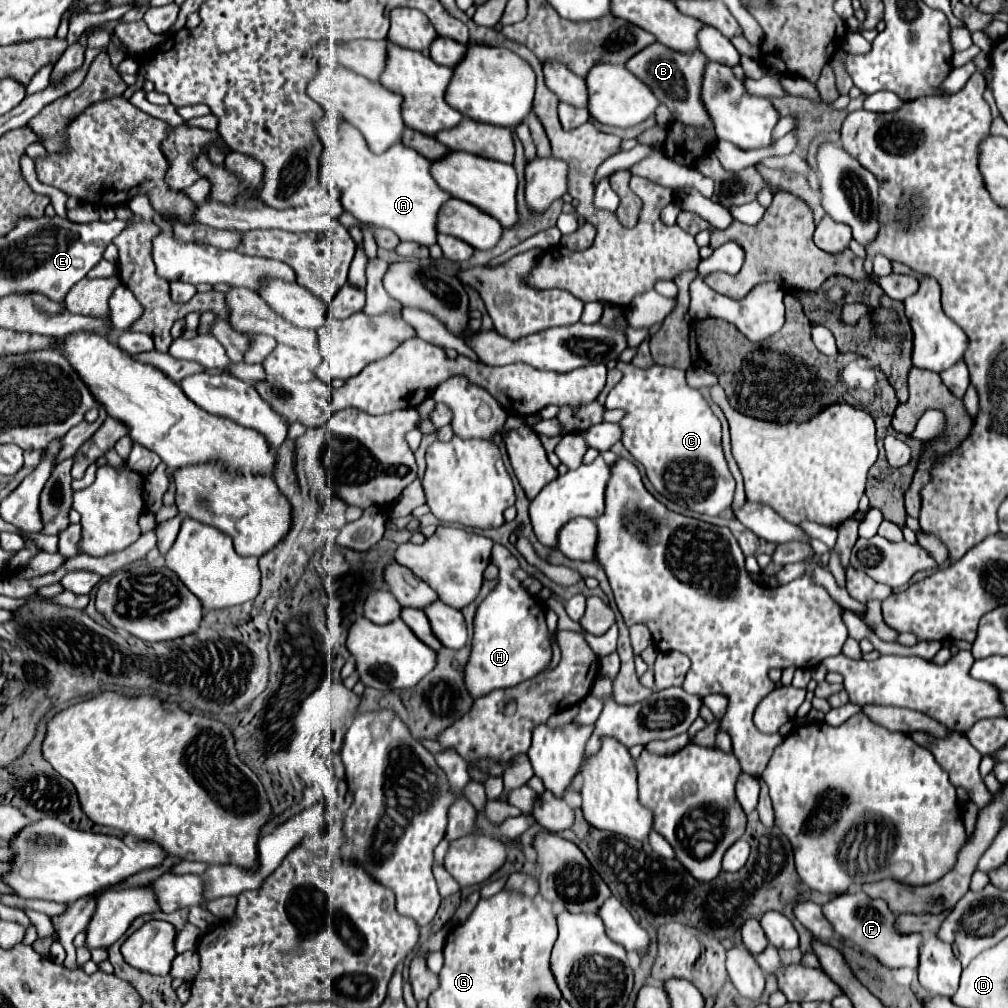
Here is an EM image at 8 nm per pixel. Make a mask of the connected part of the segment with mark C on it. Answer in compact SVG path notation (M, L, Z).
M617 363L617 369L623 371L623 379L611 389L605 407L607 409L623 409L627 415L619 423L623 427L623 445L625 449L645 467L645 473L663 497L677 503L679 507L705 513L705 515L719 515L723 509L731 507L735 479L727 467L721 449L721 423L709 409L707 401L701 397L699 391L693 391L687 381L685 373L675 367L649 367L639 369L631 363Z

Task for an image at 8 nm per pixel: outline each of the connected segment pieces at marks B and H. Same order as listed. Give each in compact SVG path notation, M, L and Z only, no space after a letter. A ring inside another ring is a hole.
M653 43L649 47L645 47L643 51L639 51L637 55L633 55L625 67L637 75L637 79L641 79L651 91L653 95L657 95L657 99L669 107L669 111L673 113L673 117L677 121L683 121L687 125L699 127L703 129L703 133L713 135L713 125L711 119L701 103L701 79L703 79L703 69L707 65L705 55L697 49L693 51L693 55L681 55L681 51L673 51L661 43Z
M493 545L491 561L499 569L499 583L475 613L471 657L465 665L465 687L469 687L469 695L473 695L473 699L487 695L493 689L515 687L521 681L543 673L551 663L545 607L535 603L533 597L513 577L513 571L519 569L517 559L503 545Z

